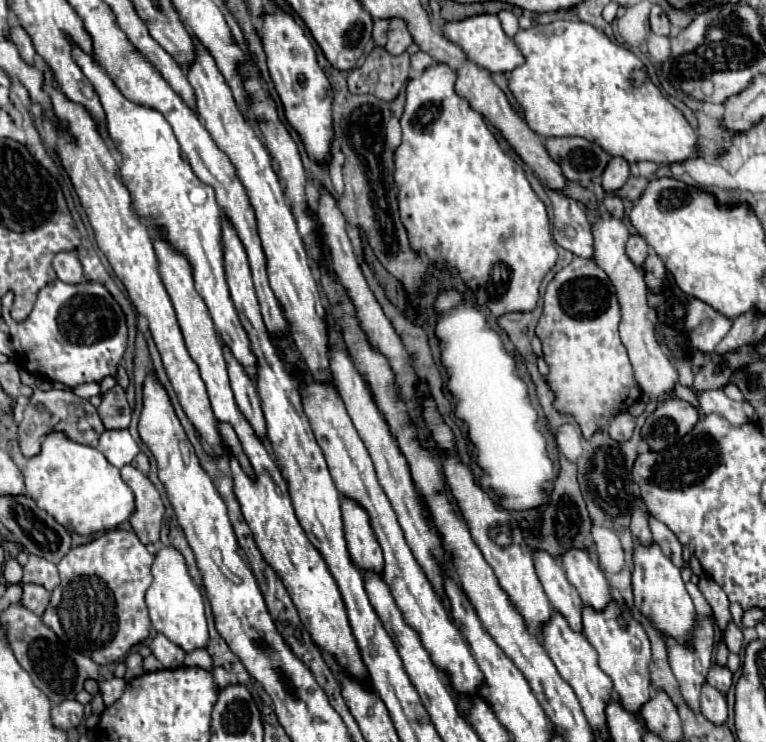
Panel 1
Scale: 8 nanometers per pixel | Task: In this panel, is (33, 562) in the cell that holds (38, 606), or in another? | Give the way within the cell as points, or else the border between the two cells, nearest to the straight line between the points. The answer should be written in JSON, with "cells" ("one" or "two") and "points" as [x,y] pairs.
{"cells":"two","points":[[22,585],[42,585],[44,589],[47,589],[49,592],[51,592]]}

